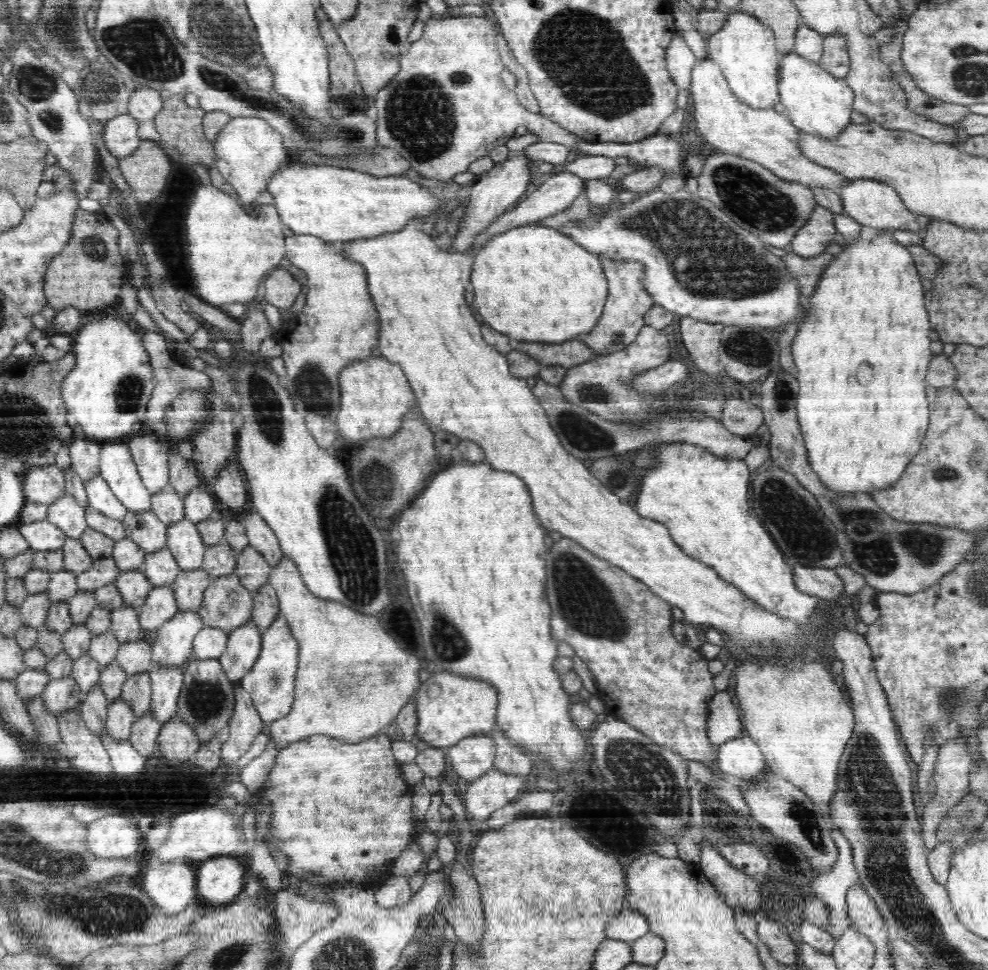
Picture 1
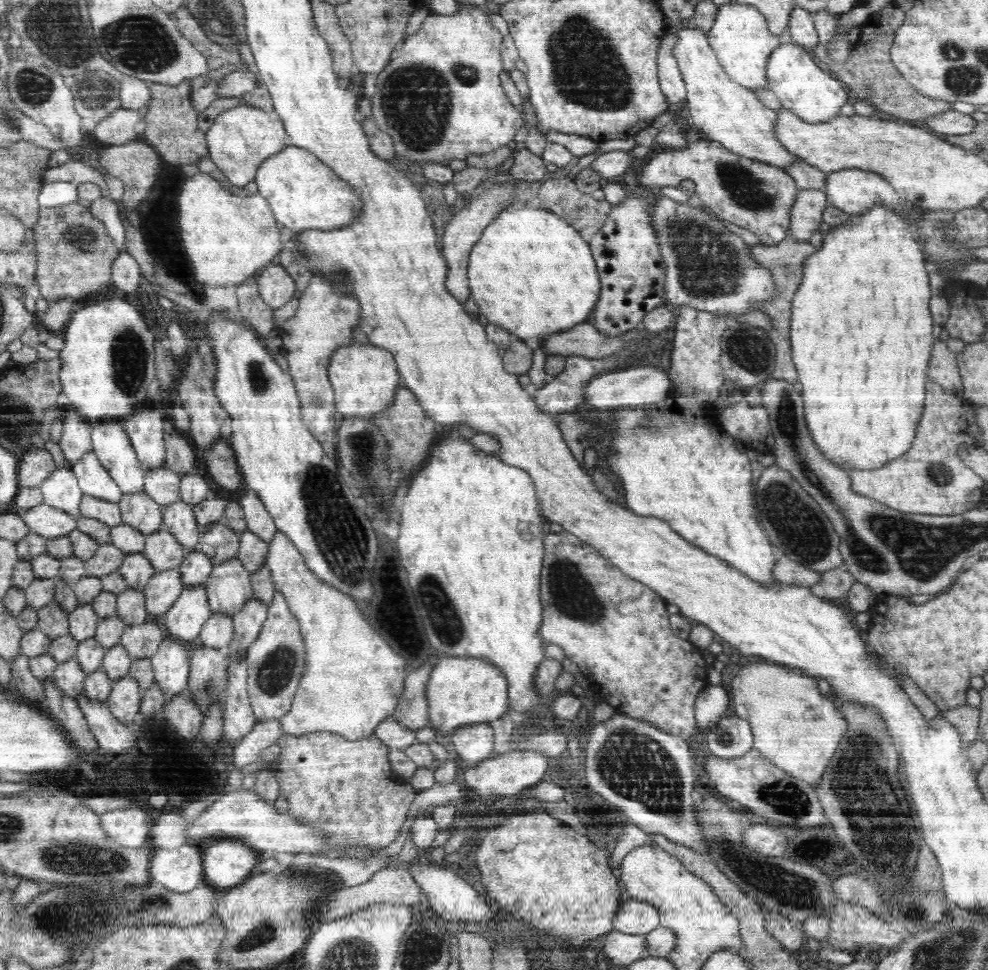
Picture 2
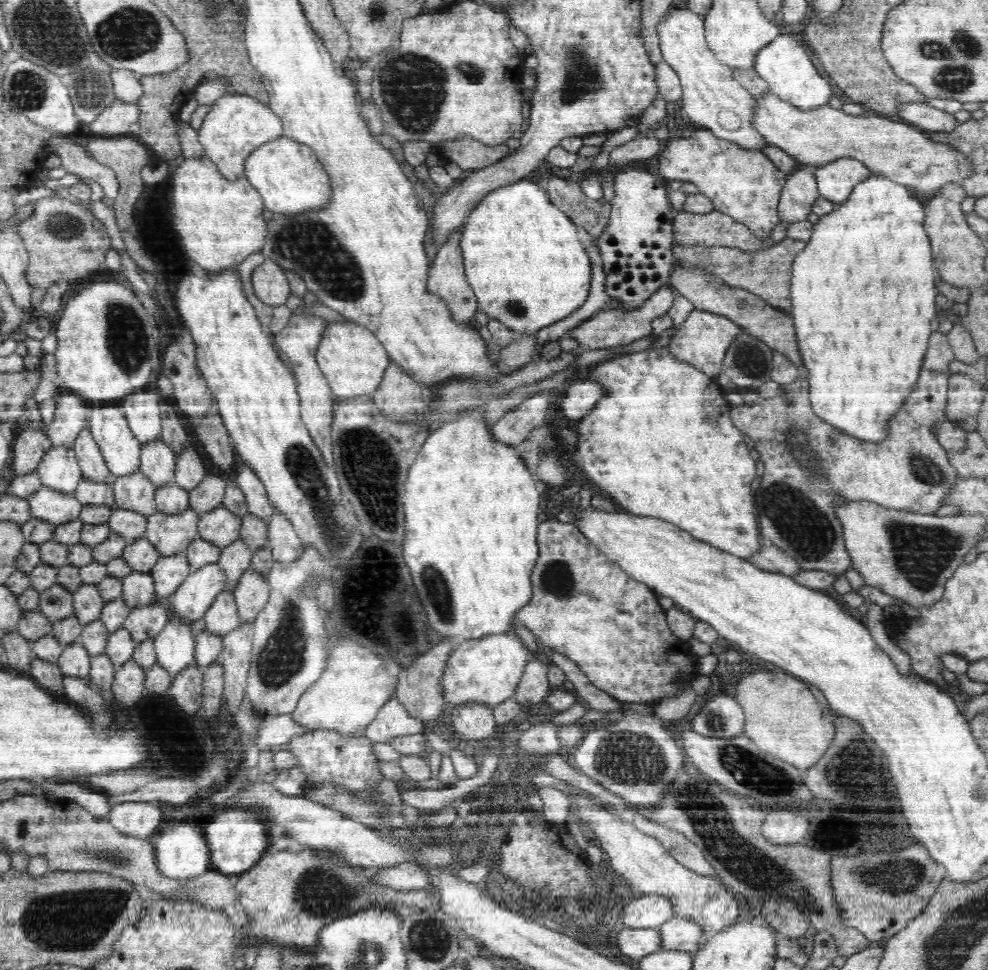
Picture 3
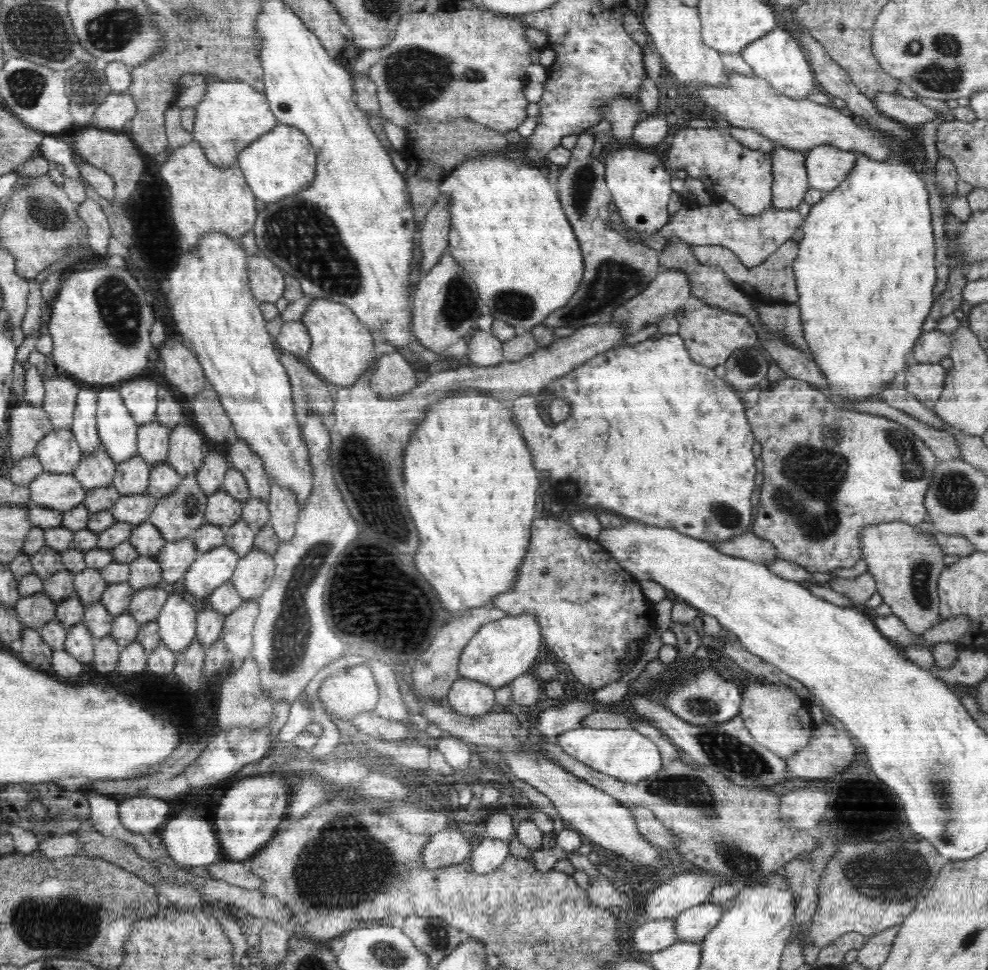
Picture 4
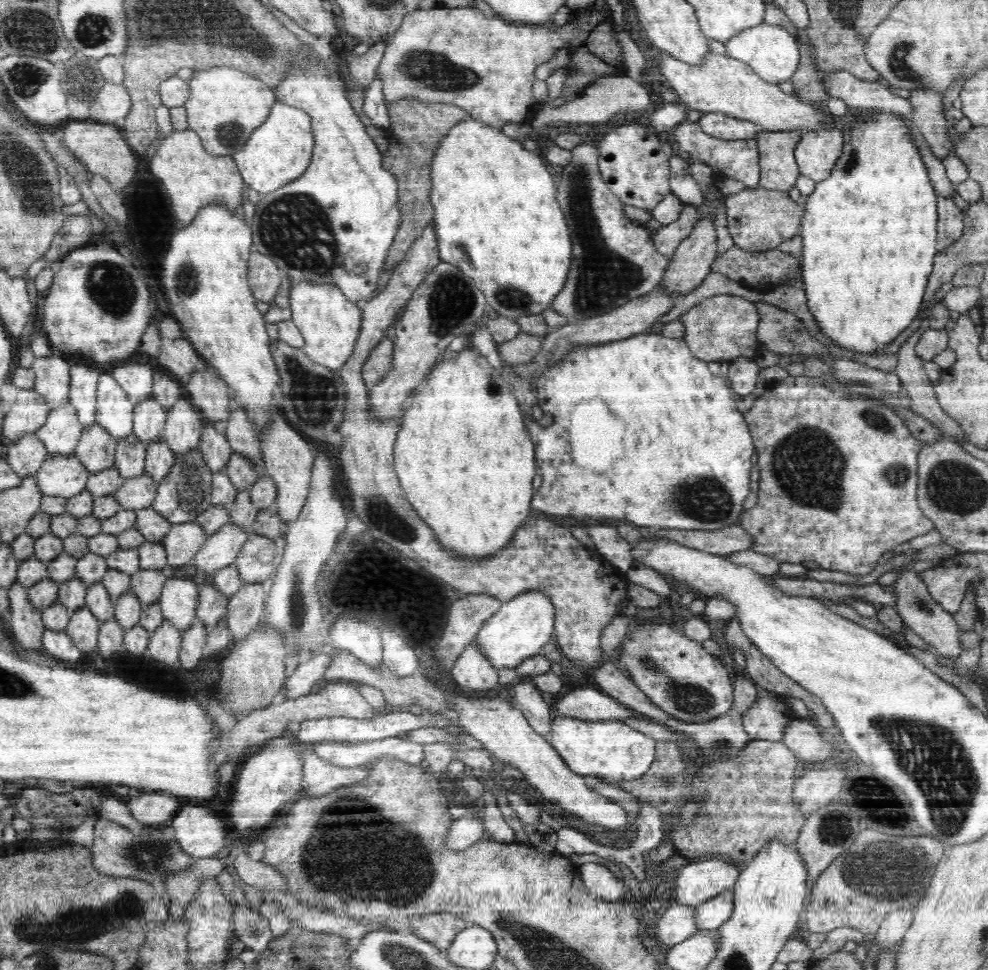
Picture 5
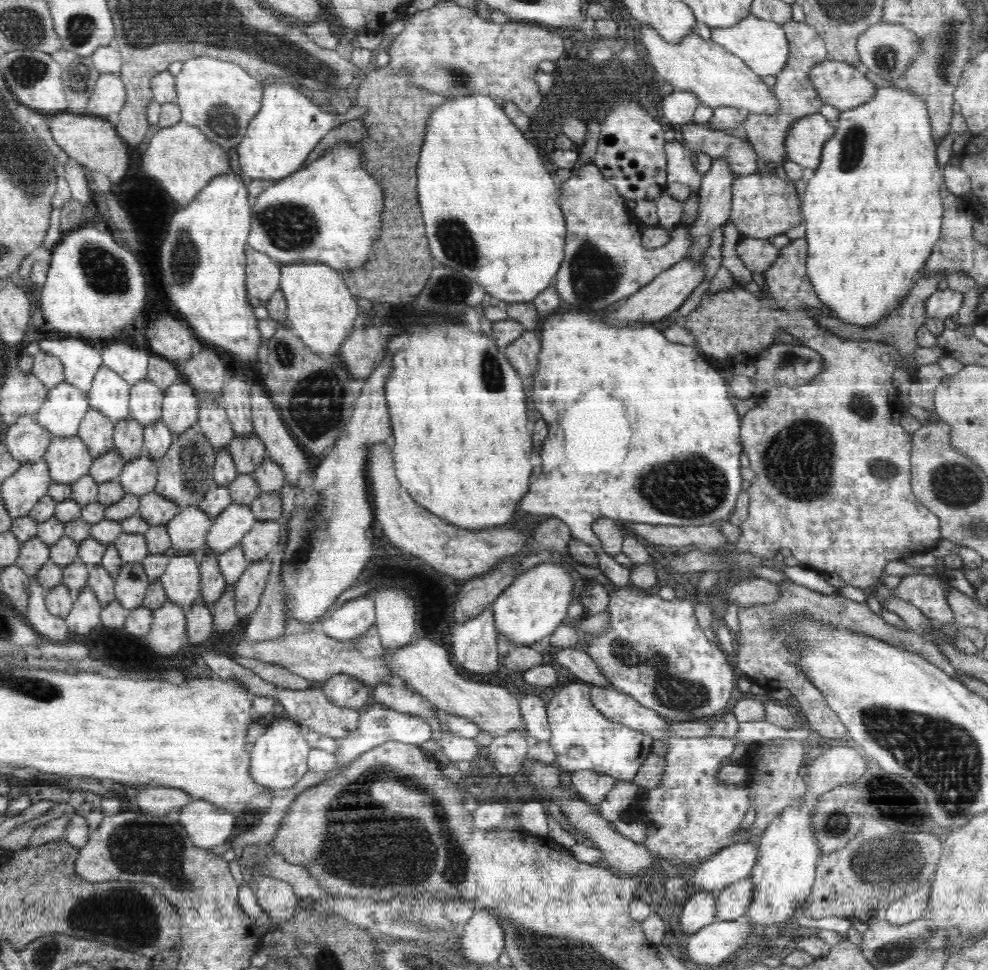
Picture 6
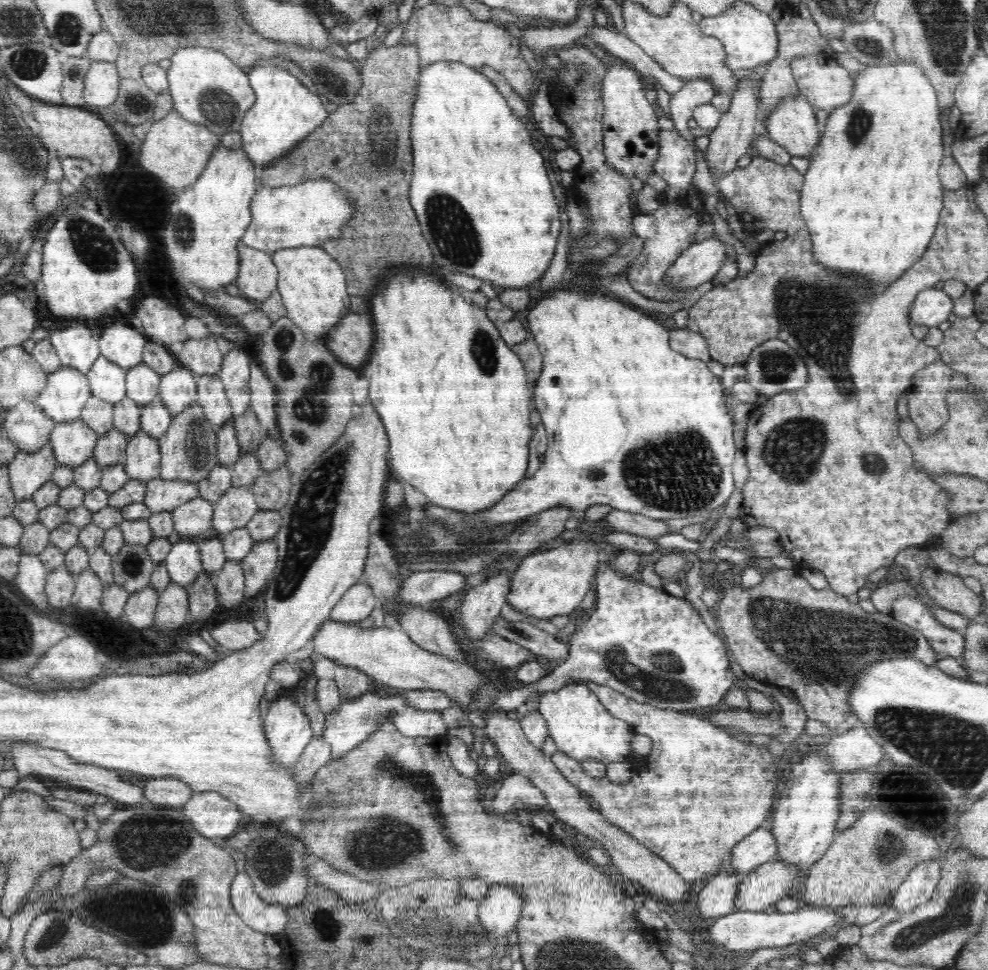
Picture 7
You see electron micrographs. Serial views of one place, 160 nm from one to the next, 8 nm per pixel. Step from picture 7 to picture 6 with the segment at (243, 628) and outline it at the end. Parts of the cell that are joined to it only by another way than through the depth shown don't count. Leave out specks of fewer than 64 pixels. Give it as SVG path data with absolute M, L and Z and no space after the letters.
M376 624L362 633L358 640L353 641L338 641L318 628L314 628L305 630L303 633L284 635L277 639L255 643L250 643L244 638L229 648L240 656L282 666L289 672L312 681L326 682L336 674L348 674L367 686L373 687L380 684L378 682L382 678L394 677L392 671L384 663L382 641L380 641Z

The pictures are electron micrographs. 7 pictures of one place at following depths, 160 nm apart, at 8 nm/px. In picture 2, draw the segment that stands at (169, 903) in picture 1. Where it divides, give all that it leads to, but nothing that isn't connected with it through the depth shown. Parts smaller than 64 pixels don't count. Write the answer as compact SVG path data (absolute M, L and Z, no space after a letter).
M188 843L176 848L153 849L150 859L150 878L174 894L185 894L204 883L202 848Z

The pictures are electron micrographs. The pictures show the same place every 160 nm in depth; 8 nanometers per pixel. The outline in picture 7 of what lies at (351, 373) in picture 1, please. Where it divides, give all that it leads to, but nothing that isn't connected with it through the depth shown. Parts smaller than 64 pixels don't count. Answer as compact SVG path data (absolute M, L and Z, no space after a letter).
M296 247L271 253L279 270L277 290L281 294L287 317L301 330L316 338L329 335L350 314L350 295L341 266L323 247Z

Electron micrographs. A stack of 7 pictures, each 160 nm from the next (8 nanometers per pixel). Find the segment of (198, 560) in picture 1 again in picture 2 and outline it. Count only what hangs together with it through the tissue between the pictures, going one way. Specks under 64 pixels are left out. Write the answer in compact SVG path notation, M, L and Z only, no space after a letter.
M180 499L163 506L162 512L161 530L174 534L178 543L185 547L187 554L190 550L199 550L198 538L205 530L201 530L196 521L193 506Z

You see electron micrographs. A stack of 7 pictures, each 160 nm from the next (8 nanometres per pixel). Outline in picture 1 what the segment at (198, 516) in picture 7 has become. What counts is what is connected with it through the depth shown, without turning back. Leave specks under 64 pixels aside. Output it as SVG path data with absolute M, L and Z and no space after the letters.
M172 586L153 587L137 611L142 631L156 630L179 611Z

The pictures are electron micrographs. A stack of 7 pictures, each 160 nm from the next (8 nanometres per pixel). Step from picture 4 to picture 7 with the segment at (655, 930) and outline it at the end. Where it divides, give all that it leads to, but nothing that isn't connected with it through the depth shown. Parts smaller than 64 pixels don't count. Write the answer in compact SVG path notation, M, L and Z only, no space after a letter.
M722 870L701 889L696 899L701 918L720 918L734 913L734 898L740 886L740 876Z

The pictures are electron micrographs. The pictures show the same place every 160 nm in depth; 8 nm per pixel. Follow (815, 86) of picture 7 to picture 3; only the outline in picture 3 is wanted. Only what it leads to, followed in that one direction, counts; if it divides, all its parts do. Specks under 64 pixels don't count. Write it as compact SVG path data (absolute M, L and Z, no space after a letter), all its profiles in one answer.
M905 104L896 117L927 132L950 132L959 123L954 115L926 104Z

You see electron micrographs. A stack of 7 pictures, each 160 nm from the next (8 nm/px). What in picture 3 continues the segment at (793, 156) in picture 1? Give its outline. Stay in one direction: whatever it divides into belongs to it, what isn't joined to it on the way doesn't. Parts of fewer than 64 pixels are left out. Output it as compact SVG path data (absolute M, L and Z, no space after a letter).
M674 7L657 26L660 51L663 60L672 67L682 82L682 102L684 111L693 123L708 129L719 139L728 140L746 150L761 150L763 146L770 145L767 140L753 127L753 118L757 115L758 105L755 99L733 78L731 68L718 61L710 51L705 40L704 19L688 8Z

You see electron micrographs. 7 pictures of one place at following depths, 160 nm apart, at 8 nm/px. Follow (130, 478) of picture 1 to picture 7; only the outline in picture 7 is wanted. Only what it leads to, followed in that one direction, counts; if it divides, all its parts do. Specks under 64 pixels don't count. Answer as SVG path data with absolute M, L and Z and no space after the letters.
M100 355L85 375L91 388L91 394L114 404L121 402L127 396L125 374L124 369Z

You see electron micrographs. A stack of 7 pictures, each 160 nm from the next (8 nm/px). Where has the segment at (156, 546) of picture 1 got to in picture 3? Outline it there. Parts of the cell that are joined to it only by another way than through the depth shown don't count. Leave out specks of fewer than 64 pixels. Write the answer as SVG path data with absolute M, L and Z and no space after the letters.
M138 469L132 475L119 476L113 482L115 503L121 509L136 511L148 518L155 508L156 487Z

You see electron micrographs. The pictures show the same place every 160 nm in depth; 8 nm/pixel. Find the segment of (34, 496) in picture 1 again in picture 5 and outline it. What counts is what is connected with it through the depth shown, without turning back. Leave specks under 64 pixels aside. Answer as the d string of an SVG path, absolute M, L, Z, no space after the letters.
M19 389L10 411L4 415L3 434L10 442L34 434L44 426L50 407L35 389Z

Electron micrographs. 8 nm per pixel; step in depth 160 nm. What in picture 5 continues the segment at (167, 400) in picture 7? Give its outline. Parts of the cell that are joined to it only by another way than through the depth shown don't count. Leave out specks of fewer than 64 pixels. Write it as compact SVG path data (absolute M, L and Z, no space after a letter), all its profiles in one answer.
M181 398L167 410L162 438L174 451L174 456L180 458L199 446L204 425L202 413L196 410L190 400Z

